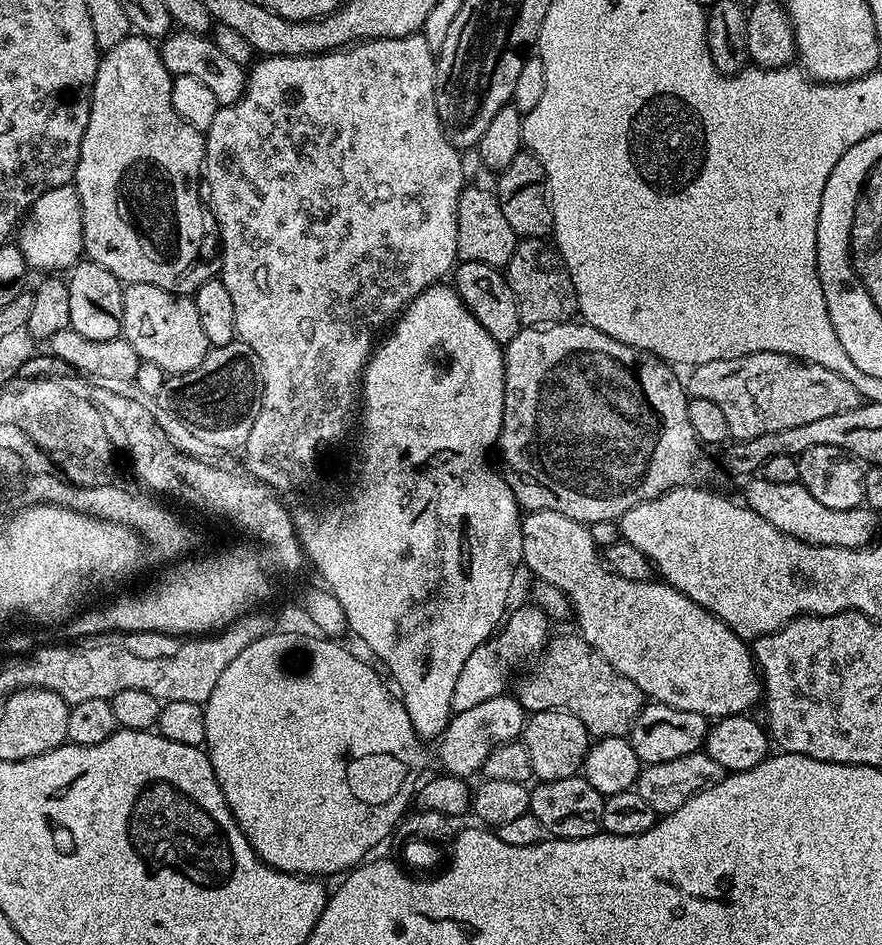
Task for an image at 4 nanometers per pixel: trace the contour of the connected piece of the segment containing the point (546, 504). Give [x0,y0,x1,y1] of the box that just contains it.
[498,322,712,526]

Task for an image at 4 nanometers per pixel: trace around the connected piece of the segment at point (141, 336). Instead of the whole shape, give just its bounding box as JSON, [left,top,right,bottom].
[120,284,210,374]

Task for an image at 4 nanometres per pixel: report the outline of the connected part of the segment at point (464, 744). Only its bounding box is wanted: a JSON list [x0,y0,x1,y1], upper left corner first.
[438,693,526,778]

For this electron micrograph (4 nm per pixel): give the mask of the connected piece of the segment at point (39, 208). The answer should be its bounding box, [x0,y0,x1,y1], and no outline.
[18,184,84,274]

